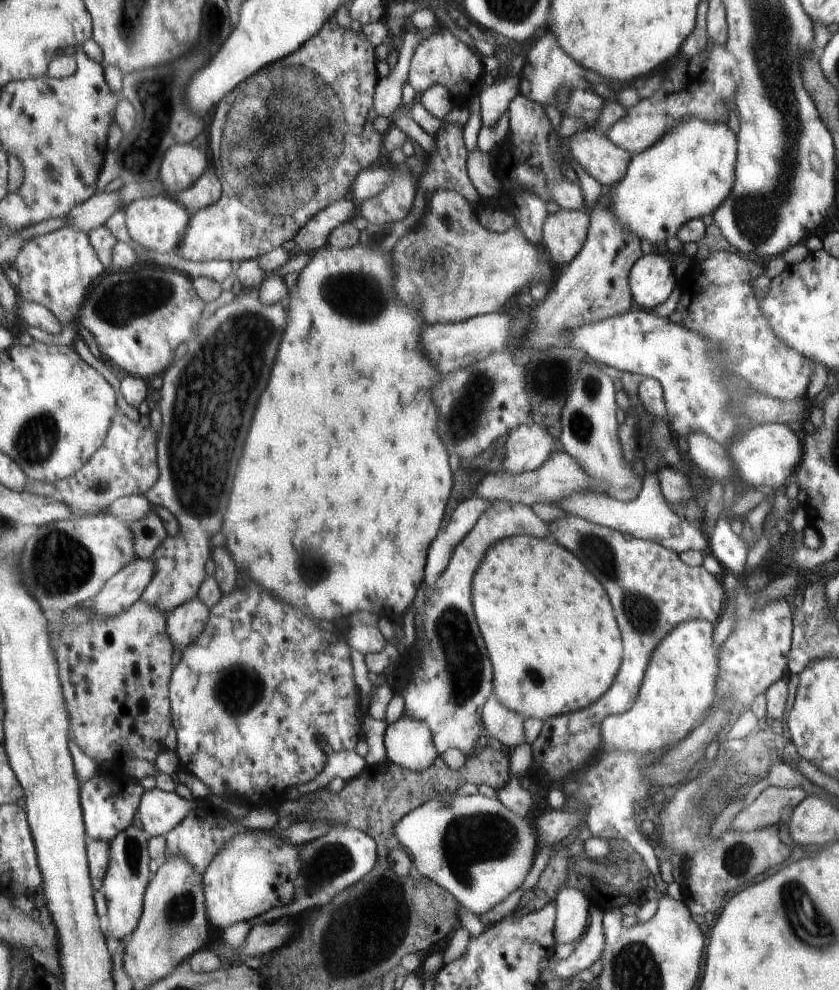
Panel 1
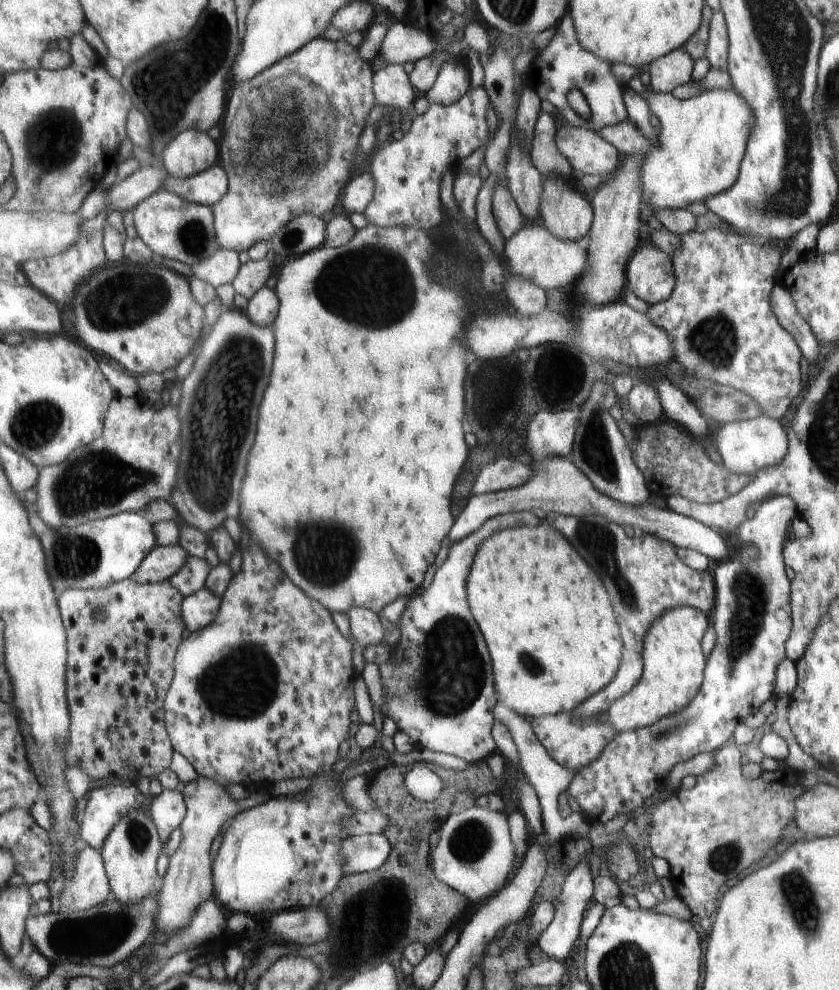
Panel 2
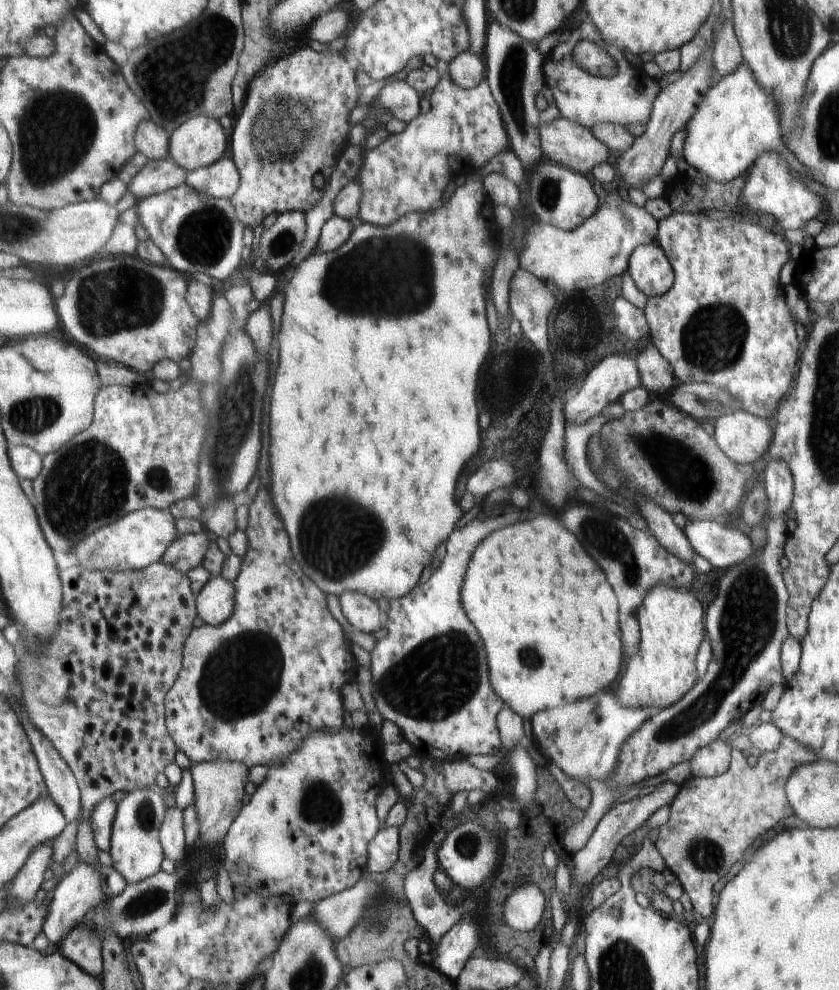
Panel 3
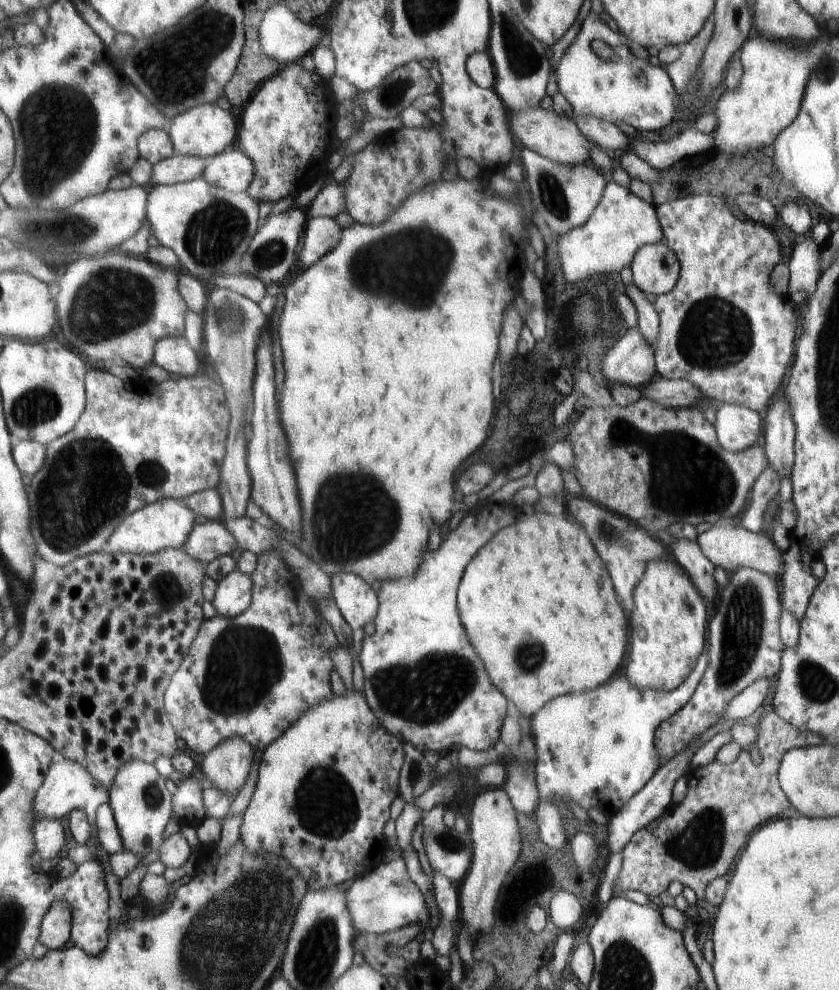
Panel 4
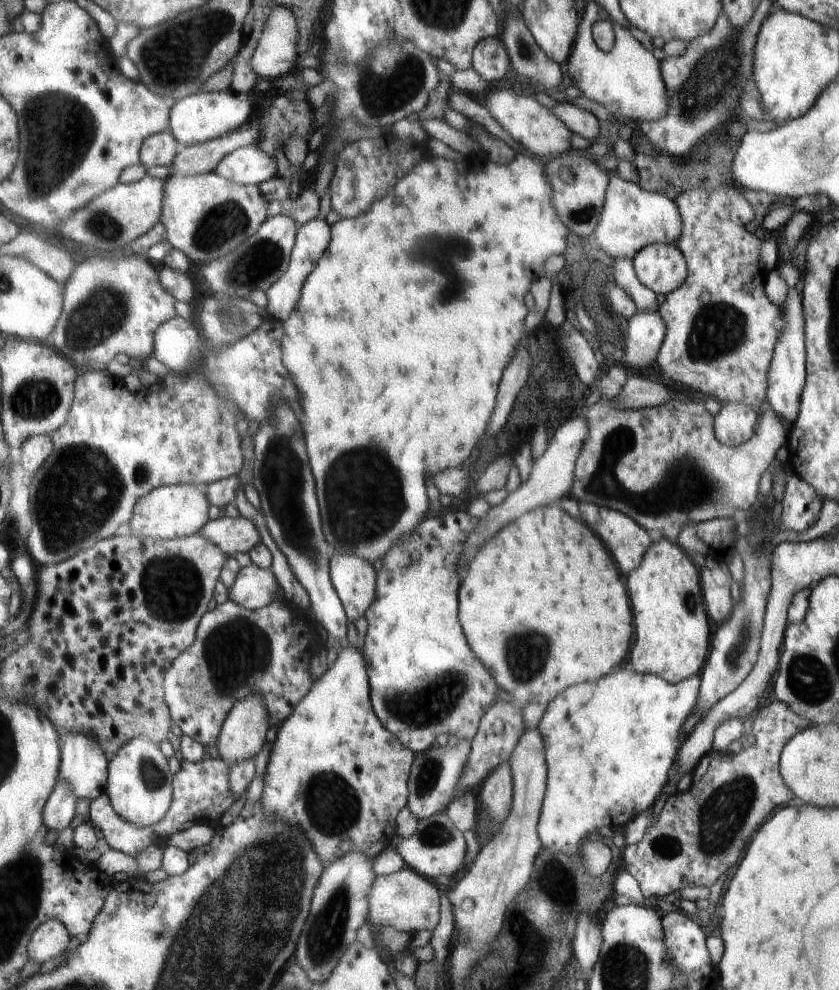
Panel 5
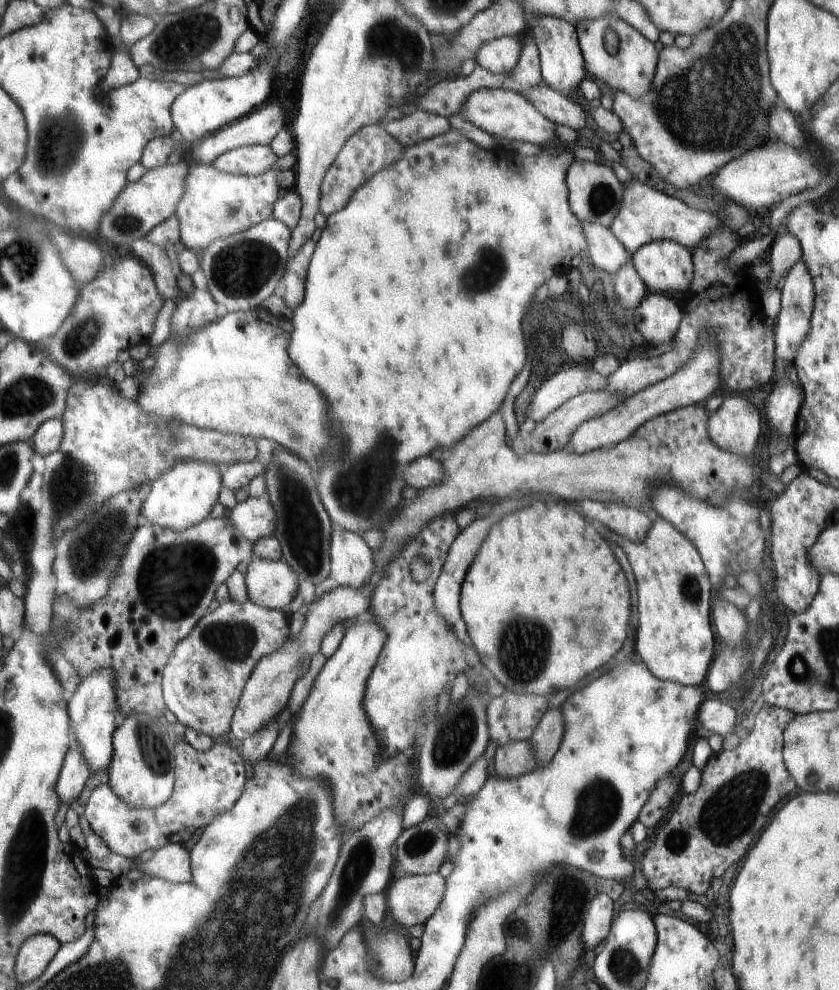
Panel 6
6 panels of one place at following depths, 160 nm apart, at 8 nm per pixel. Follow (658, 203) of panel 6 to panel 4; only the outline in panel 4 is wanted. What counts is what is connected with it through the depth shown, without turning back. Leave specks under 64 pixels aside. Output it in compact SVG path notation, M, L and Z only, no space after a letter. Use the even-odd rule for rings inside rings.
M608 182L608 194L604 194L604 202L600 202L600 210L596 210L596 218L588 222L588 226L576 228L558 240L558 252L564 277L570 284L590 278L593 274L620 273L631 266L635 255L644 245L657 244L664 241L663 226L654 205L639 198L629 188Z

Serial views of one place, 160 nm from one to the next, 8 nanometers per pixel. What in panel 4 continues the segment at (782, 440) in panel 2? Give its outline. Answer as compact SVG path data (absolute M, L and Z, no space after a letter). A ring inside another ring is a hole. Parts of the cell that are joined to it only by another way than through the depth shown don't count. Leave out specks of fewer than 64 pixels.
M725 403L716 412L713 431L724 450L741 452L758 443L762 420L758 412L752 412L750 407Z

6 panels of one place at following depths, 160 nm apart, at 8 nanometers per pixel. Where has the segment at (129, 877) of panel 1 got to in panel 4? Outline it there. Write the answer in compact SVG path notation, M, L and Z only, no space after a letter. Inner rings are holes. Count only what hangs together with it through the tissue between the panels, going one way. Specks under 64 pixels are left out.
M136 760L120 766L109 790L110 802L107 804L114 811L115 822L124 840L124 852L136 854L144 863L157 859L158 846L164 840L164 828L172 816L172 794L166 788L166 780L158 776L154 764Z

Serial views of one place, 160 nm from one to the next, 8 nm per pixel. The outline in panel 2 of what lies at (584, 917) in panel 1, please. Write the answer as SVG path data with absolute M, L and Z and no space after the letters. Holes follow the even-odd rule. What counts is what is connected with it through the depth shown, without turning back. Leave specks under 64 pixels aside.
M585 863L580 864L578 868L574 868L574 870L570 872L563 882L558 902L554 905L555 913L553 920L537 942L546 957L562 962L569 956L570 951L574 947L574 942L576 942L580 935L580 926L582 920L584 920L584 912L586 912L588 902L592 900L594 893L593 878L590 875L589 868Z

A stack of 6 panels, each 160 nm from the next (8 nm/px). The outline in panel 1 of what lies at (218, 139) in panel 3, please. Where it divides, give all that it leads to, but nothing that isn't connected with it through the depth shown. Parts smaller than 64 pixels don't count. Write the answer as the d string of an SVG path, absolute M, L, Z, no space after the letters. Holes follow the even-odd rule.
M176 144L164 154L160 180L172 194L176 194L195 185L206 173L206 168L208 160L204 152L192 144Z

